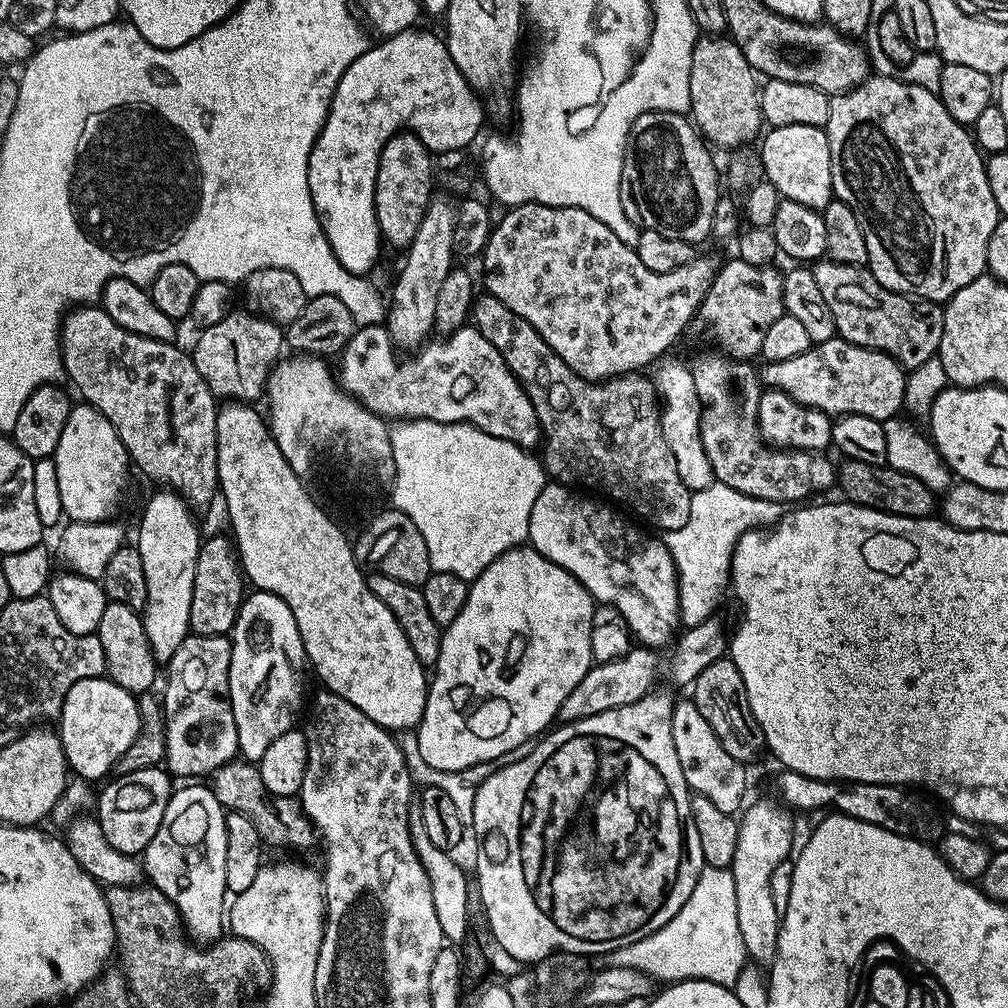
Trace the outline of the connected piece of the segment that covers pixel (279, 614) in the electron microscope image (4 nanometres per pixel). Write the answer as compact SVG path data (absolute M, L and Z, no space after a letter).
M252 590L244 597L244 603L240 605L240 613L236 619L236 625L232 627L230 633L232 642L232 653L230 654L230 702L234 706L234 726L238 726L238 734L240 735L240 747L256 748L262 750L266 746L270 746L270 742L274 742L274 738L278 738L278 734L286 734L293 731L294 724L292 719L296 716L296 711L300 707L305 707L306 696L304 700L304 668L306 672L306 657L304 655L304 647L302 646L302 634L298 634L298 624L294 622L294 614L290 614L290 606L286 606L286 602L282 602L282 598L278 598L269 592Z

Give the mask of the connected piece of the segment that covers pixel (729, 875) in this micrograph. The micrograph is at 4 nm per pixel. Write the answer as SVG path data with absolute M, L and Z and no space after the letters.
M705 867L700 871L698 882L694 882L694 890L690 890L690 898L682 902L682 910L666 922L657 932L652 932L638 942L630 942L630 946L622 946L611 953L610 964L614 967L633 967L636 971L659 982L703 982L717 984L726 990L735 989L738 976L742 974L746 963L746 953L742 934L738 930L738 901L734 895L734 874L727 868Z

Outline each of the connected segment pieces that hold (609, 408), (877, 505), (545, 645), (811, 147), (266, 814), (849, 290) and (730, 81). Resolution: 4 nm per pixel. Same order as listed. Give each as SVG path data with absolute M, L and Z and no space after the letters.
M487 294L477 295L473 299L470 320L484 335L486 342L493 344L498 354L502 354L506 366L516 375L517 382L530 398L540 423L544 470L555 483L583 486L585 489L597 488L609 496L609 501L617 500L612 502L633 508L642 519L649 520L654 527L664 532L673 532L686 526L686 518L690 518L692 493L682 478L678 478L674 454L670 454L666 438L662 438L658 393L655 383L649 377L647 380L640 372L628 372L625 376L613 376L611 380L599 382L582 378L570 366L566 366L566 362L562 362L562 358L558 358L550 346L546 346L538 330L534 330L526 318L514 314L510 306Z
M845 459L838 468L838 488L844 491L843 499L849 504L861 504L863 508L873 508L886 514L906 518L928 518L937 511L938 496L918 478L902 470L889 468L887 464L871 464L861 460Z
M531 547L511 548L498 558L494 558L494 562L490 562L490 566L486 566L486 570L482 570L482 574L478 574L476 579L469 583L466 606L462 606L458 618L454 618L454 622L450 622L450 626L443 629L440 637L438 662L434 665L428 686L428 705L414 732L418 750L422 754L422 762L426 762L426 766L430 766L434 770L461 772L470 766L491 765L492 760L498 759L499 756L507 757L518 746L522 746L522 742L535 741L559 717L562 702L566 702L570 690L574 690L574 686L578 686L578 682L582 682L582 678L586 678L589 668L594 663L590 650L590 634L597 607L596 601L588 593L586 586L582 586L582 582L578 582L578 578L574 578L574 574L562 570L562 566L550 562Z
M778 126L763 133L764 145L760 148L760 164L766 179L790 202L802 202L822 210L833 200L830 174L830 142L828 133L818 126Z
M243 758L226 762L210 777L210 791L214 798L228 812L237 812L254 822L258 834L265 845L272 848L312 848L317 847L318 833L316 827L308 820L304 808L296 796L269 796L264 791L262 774L255 763L247 764Z
M824 258L812 268L812 273L814 279L818 281L818 290L822 290L826 306L830 306L830 314L834 314L839 339L890 354L906 370L922 366L927 359L939 353L944 310L937 301L903 296L900 292L886 290L886 286L876 281L867 267L860 264L841 264L838 260Z
M704 34L697 39L690 62L690 119L709 145L740 148L761 135L760 89L758 73L731 38Z

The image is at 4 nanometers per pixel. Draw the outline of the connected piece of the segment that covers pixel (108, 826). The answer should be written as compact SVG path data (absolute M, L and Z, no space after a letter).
M157 766L116 776L104 786L101 792L99 789L94 815L100 821L102 834L106 834L106 842L110 842L114 850L135 858L141 855L139 852L147 853L150 838L158 834L158 826L162 826L162 814L166 814L166 806L172 797L173 777L163 767Z

